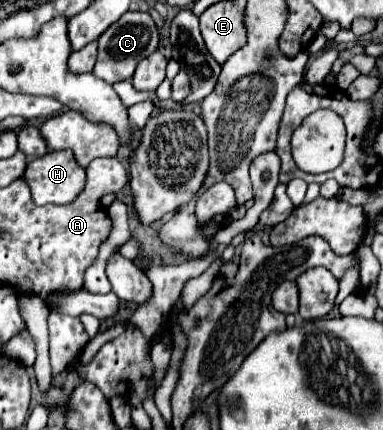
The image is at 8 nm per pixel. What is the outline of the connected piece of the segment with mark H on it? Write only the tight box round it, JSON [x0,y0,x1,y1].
[24,151,86,205]

